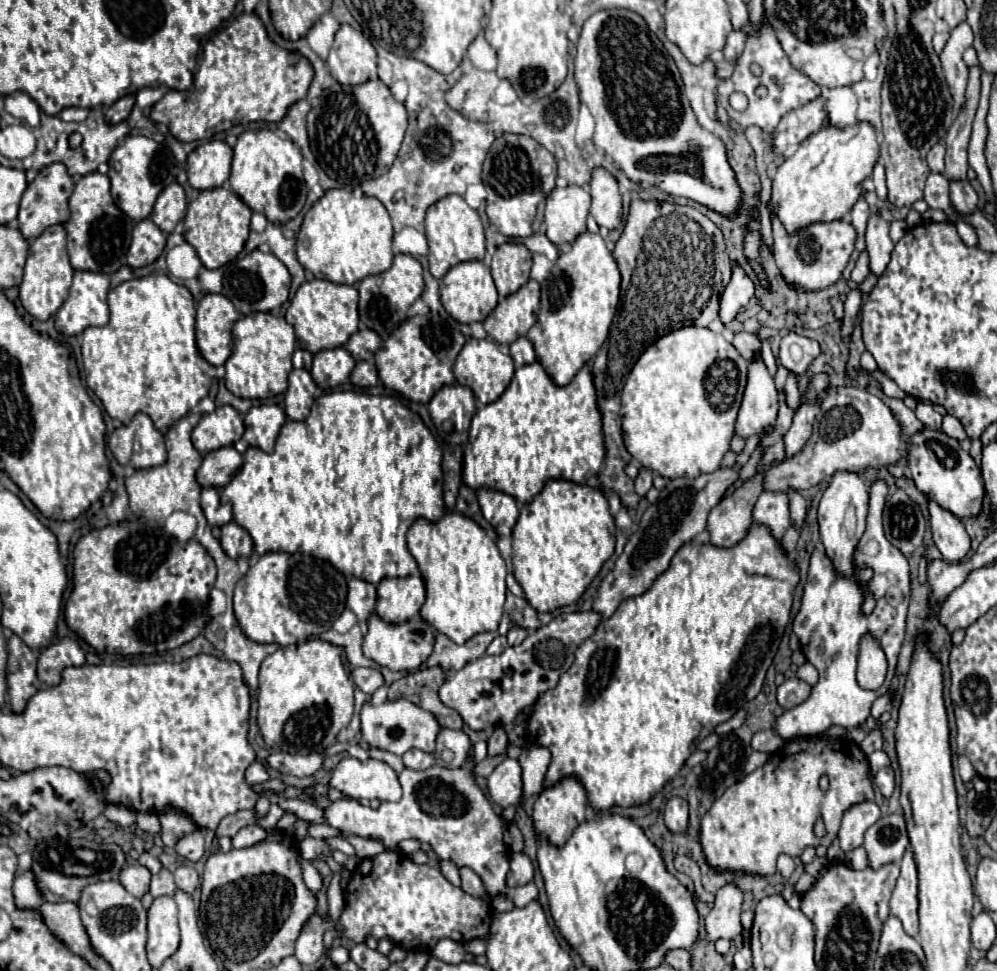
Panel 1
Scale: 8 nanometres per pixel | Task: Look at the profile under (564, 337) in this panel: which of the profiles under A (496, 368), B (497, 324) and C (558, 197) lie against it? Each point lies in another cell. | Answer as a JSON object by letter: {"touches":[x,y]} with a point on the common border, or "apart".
{"A":"apart","B":{"touches":[538,311]},"C":{"touches":[576,237]}}

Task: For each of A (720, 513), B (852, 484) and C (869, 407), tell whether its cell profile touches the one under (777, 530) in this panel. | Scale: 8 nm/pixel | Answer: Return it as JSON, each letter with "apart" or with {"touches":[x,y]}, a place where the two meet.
{"A":{"touches":[753,506]},"B":"apart","C":{"touches":[775,492]}}

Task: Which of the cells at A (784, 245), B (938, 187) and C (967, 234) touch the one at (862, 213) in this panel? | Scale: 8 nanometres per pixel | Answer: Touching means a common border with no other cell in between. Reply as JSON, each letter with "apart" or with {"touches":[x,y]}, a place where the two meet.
{"A":{"touches":[856,233]},"B":"apart","C":"apart"}

